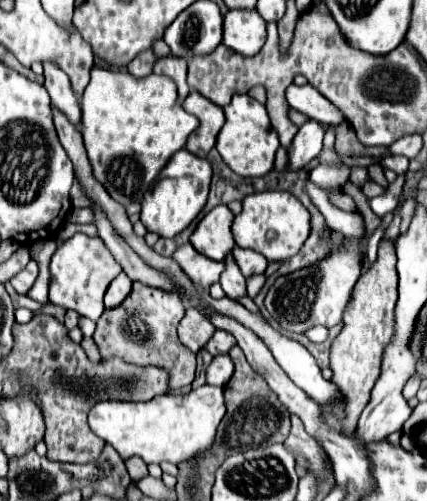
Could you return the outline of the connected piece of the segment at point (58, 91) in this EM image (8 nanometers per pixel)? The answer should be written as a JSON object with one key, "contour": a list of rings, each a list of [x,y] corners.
{"contour":[[[44,63],[44,77],[46,77],[46,91],[50,95],[52,107],[56,107],[60,113],[64,113],[68,117],[68,121],[78,127],[80,125],[80,105],[78,105],[78,97],[74,95],[72,87],[70,87],[70,79],[66,77],[66,73],[62,69],[58,69],[58,65],[54,63]]]}

